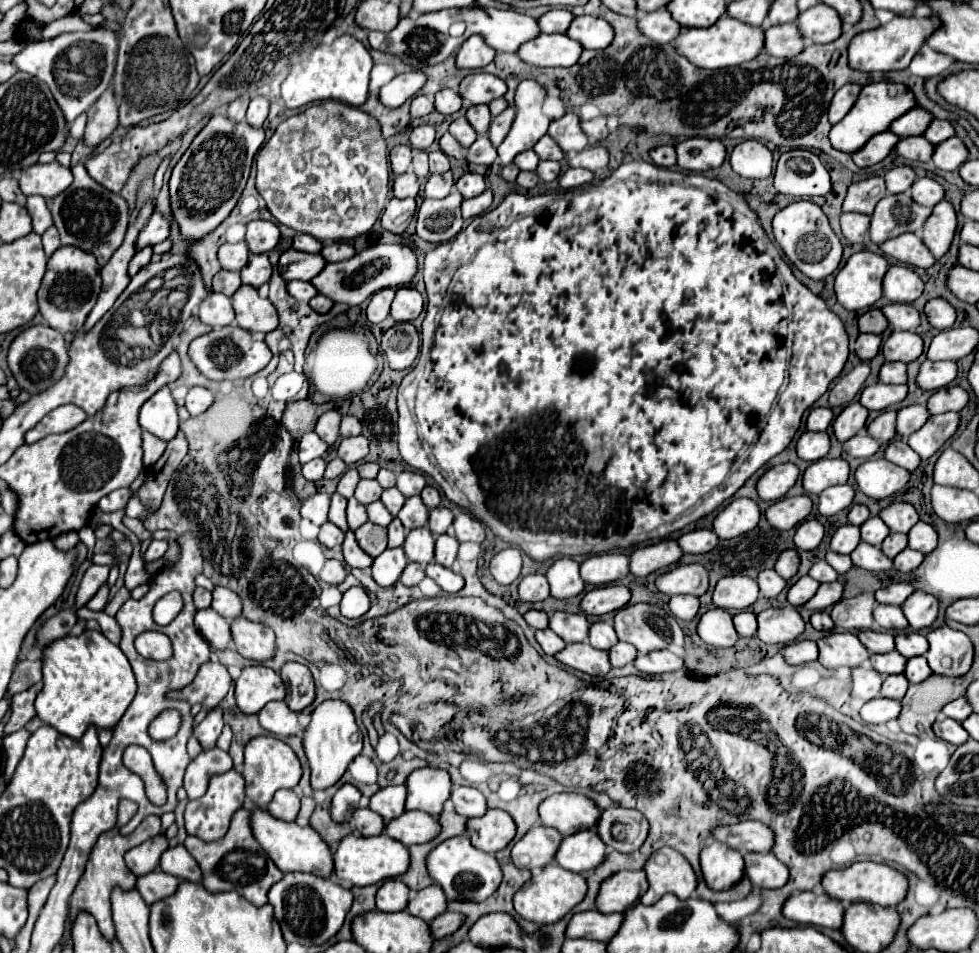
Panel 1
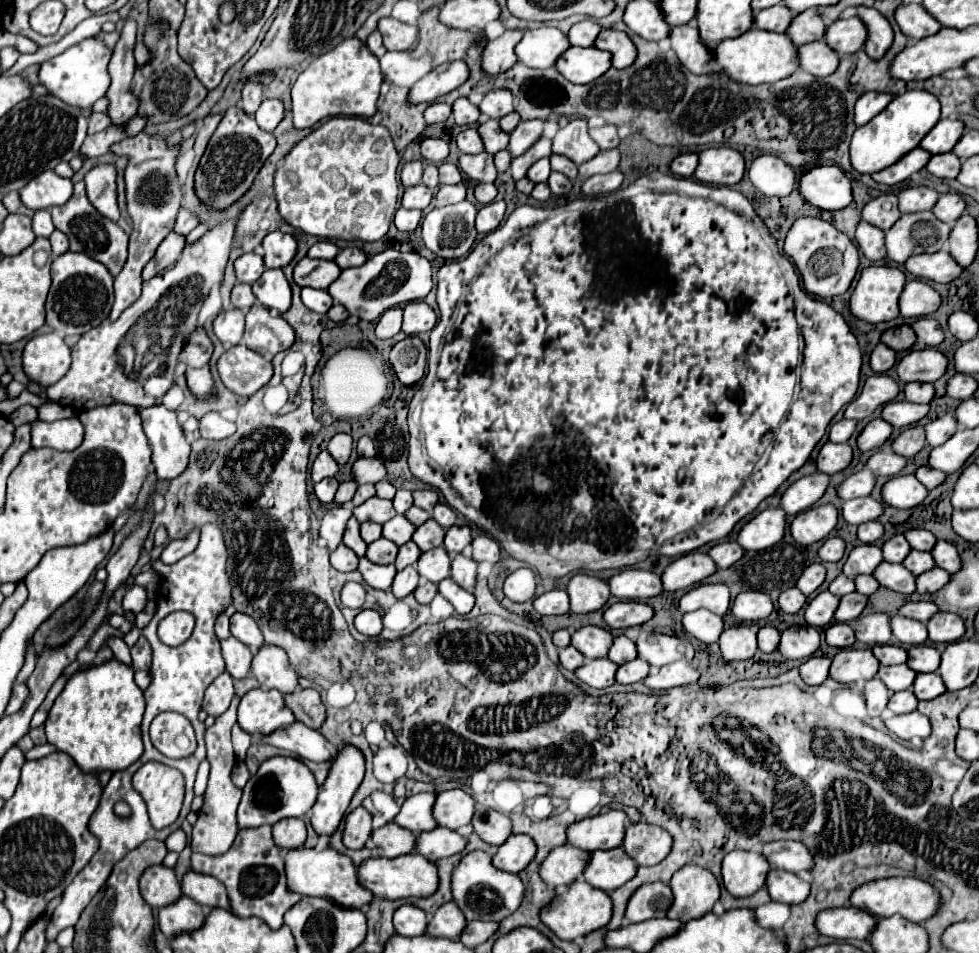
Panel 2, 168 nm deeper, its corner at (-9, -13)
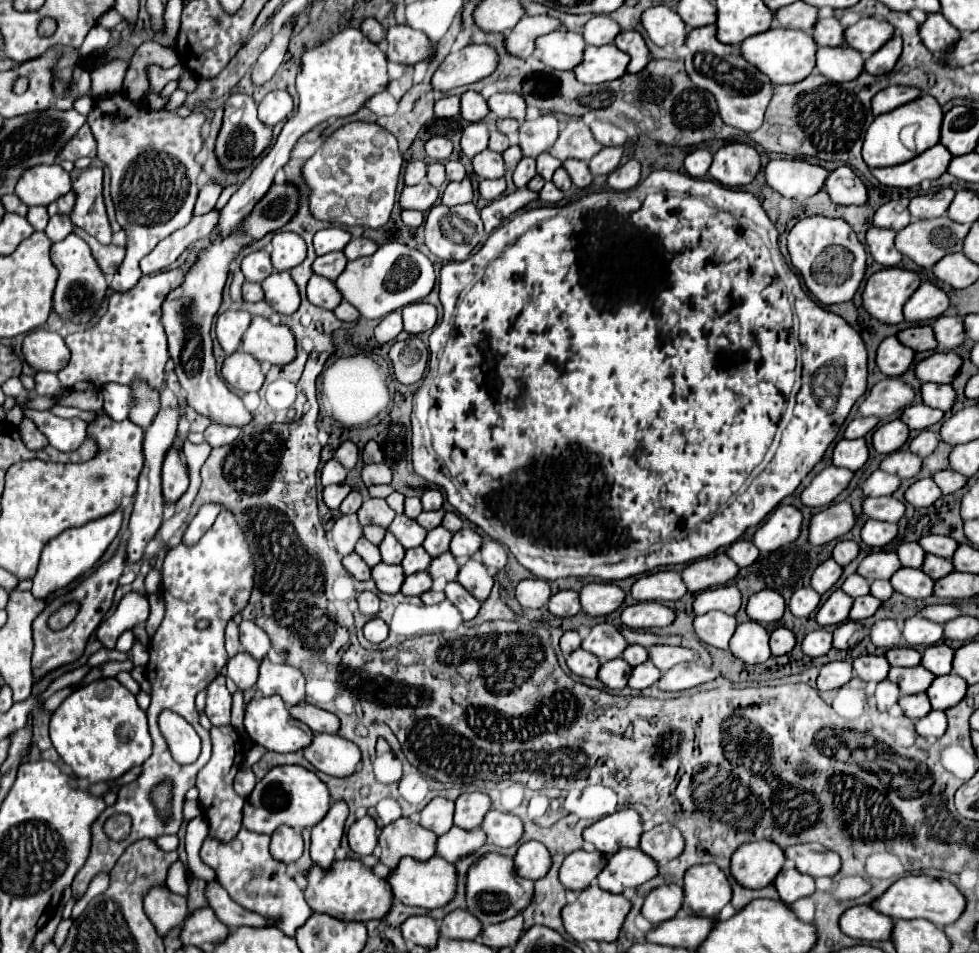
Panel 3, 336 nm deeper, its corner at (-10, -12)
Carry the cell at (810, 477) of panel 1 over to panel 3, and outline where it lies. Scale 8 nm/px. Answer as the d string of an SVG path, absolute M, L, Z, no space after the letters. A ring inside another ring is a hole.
M882 469L874 471L866 483L864 483L864 495L866 497L882 497L882 495L892 495L900 487L900 479L896 475L890 475Z

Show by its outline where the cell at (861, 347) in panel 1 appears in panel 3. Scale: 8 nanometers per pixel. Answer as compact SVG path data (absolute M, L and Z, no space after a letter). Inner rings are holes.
M886 337L876 355L876 365L886 377L904 375L914 363L914 351L898 341L898 337Z

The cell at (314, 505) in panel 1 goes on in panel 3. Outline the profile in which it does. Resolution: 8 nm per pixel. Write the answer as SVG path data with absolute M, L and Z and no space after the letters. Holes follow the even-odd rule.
M342 515L336 519L332 535L336 539L336 551L344 557L354 551L354 545L362 537L362 525L358 523L356 515Z

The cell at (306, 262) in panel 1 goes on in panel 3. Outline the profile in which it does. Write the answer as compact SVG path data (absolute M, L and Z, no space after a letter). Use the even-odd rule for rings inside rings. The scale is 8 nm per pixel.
M334 251L334 253L326 253L322 257L316 257L312 269L316 275L322 275L322 277L328 277L332 281L338 279L338 275L344 271L348 259L342 251Z

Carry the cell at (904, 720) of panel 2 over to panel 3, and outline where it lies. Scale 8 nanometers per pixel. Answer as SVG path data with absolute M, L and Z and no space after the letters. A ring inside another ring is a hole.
M930 711L926 717L916 721L916 731L922 737L938 739L938 737L944 735L946 727L948 727L948 721L946 721L946 713L944 711Z

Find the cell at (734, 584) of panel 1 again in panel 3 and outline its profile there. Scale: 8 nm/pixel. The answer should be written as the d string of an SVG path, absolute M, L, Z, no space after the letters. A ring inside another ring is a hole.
M764 589L756 595L752 595L748 599L748 605L746 605L748 617L758 621L758 623L780 621L782 615L784 615L784 609L786 609L784 597L778 591L772 591L772 589Z

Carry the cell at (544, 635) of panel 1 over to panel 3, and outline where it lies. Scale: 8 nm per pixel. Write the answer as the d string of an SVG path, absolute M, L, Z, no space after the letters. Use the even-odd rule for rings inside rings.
M578 649L574 651L568 659L566 659L570 671L578 677L588 677L588 679L596 679L598 675L598 667L602 665L592 653L584 651L584 649Z

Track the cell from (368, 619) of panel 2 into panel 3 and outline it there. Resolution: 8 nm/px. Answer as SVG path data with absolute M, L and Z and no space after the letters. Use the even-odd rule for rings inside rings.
M374 617L366 623L364 627L364 637L372 643L382 643L386 637L388 637L388 625L380 619L380 617Z

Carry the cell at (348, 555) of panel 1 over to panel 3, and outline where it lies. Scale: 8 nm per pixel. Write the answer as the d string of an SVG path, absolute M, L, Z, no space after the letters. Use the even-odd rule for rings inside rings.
M380 563L372 569L372 579L376 583L376 587L382 591L382 593L388 593L388 595L394 595L400 591L402 583L404 583L404 571L402 571L402 565L386 565L386 563Z

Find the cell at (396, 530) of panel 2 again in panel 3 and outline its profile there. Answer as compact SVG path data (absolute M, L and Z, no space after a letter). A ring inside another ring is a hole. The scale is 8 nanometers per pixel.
M396 515L390 525L390 531L394 533L396 539L400 539L404 549L420 547L426 539L426 533L428 533L424 527L420 527L414 519L410 519L406 515Z

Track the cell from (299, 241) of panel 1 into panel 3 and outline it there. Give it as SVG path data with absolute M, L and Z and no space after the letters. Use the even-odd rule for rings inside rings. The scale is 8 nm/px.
M328 227L328 229L320 229L314 235L314 249L316 255L326 255L330 251L340 251L350 243L352 235L342 229L342 227Z

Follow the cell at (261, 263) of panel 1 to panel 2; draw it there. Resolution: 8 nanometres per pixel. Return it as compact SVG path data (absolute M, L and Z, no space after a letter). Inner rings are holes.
M265 270L261 274L261 278L253 282L253 294L255 294L257 302L267 306L267 308L277 308L277 310L285 312L291 306L291 286L289 286L289 282L281 270Z

